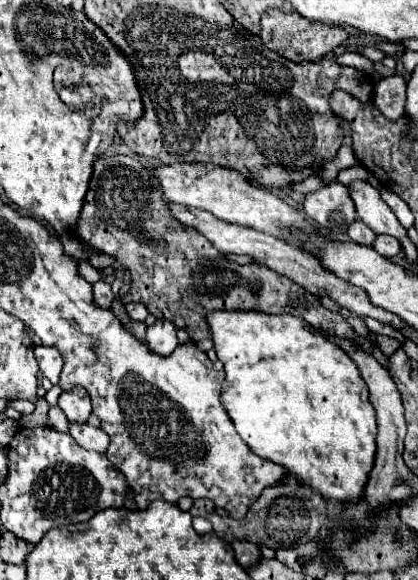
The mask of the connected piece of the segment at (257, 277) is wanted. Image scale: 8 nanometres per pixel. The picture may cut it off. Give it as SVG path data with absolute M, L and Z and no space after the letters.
M103 156L97 158L93 164L93 176L91 184L79 214L79 220L75 228L71 228L71 236L85 246L89 246L95 252L103 252L113 256L121 266L125 266L131 272L131 290L127 296L123 296L123 302L143 302L157 320L169 320L175 324L177 330L185 328L189 338L193 342L199 342L203 338L209 338L209 326L205 322L205 316L213 310L259 310L265 314L291 314L307 320L311 326L337 336L341 340L349 340L353 346L361 348L363 352L371 354L375 340L361 338L339 312L329 312L323 308L317 296L311 296L307 290L299 288L293 280L279 276L277 272L269 270L261 264L247 264L239 266L235 262L219 258L203 258L197 252L195 238L199 234L191 232L191 228L179 224L169 212L167 212L167 198L163 196L159 182L155 180L151 168L145 168L137 158L131 156Z

